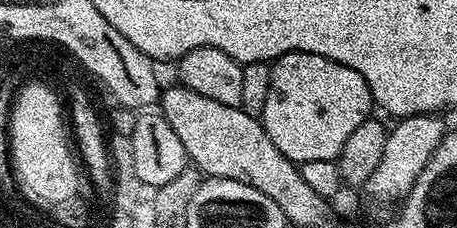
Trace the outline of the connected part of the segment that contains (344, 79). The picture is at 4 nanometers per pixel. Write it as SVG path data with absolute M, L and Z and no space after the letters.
M292 50L289 54L281 54L273 59L270 67L270 87L268 88L268 100L264 104L264 112L261 116L262 126L266 134L284 152L284 156L295 164L311 162L312 160L335 161L338 153L344 148L344 140L352 136L352 131L360 128L364 120L371 117L372 99L370 89L360 76L352 68L344 64L336 64L336 60L328 60L319 54L309 54Z

